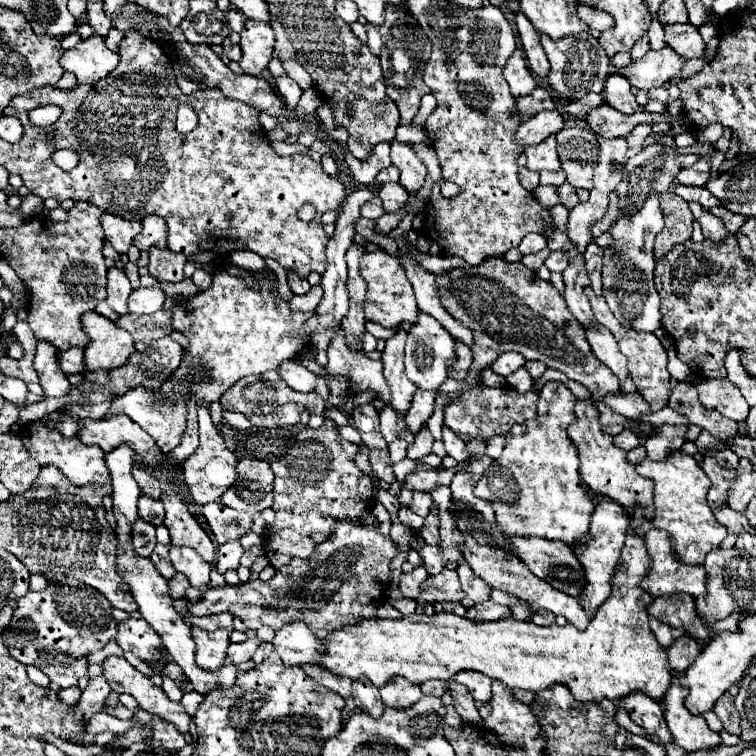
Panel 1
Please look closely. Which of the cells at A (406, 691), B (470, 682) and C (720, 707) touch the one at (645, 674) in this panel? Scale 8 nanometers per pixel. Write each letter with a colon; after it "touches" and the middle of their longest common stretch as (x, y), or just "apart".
A: touches (402, 678)
B: touches (475, 671)
C: apart

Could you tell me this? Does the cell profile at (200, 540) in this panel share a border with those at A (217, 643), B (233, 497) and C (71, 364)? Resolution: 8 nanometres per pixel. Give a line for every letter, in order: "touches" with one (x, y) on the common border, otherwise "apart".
A: apart
B: apart
C: apart

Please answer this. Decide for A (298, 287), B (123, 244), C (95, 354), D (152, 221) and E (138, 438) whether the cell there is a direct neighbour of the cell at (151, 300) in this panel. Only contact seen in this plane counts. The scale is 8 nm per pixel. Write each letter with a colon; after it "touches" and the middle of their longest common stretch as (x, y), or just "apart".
A: apart
B: apart
C: apart
D: apart
E: apart

